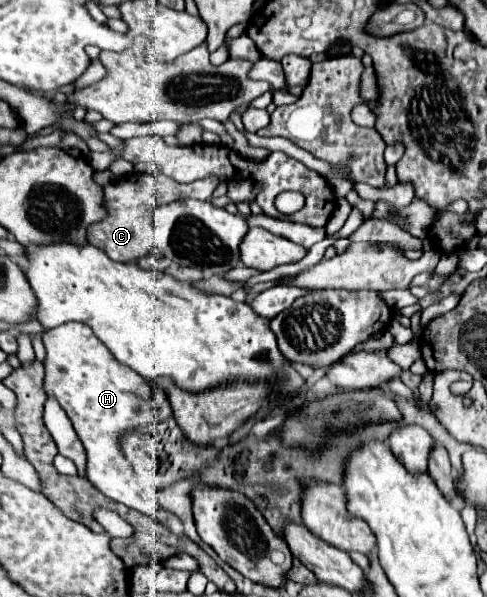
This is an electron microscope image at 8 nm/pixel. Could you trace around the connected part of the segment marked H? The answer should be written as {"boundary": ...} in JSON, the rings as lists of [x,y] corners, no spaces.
{"boundary":[[[67,322],[59,328],[45,330],[43,344],[47,352],[43,390],[61,404],[85,446],[87,480],[107,498],[155,518],[159,504],[157,500],[141,500],[141,488],[133,464],[121,450],[121,440],[135,428],[167,420],[173,414],[167,394],[153,388],[135,370],[119,364],[87,324]]]}

